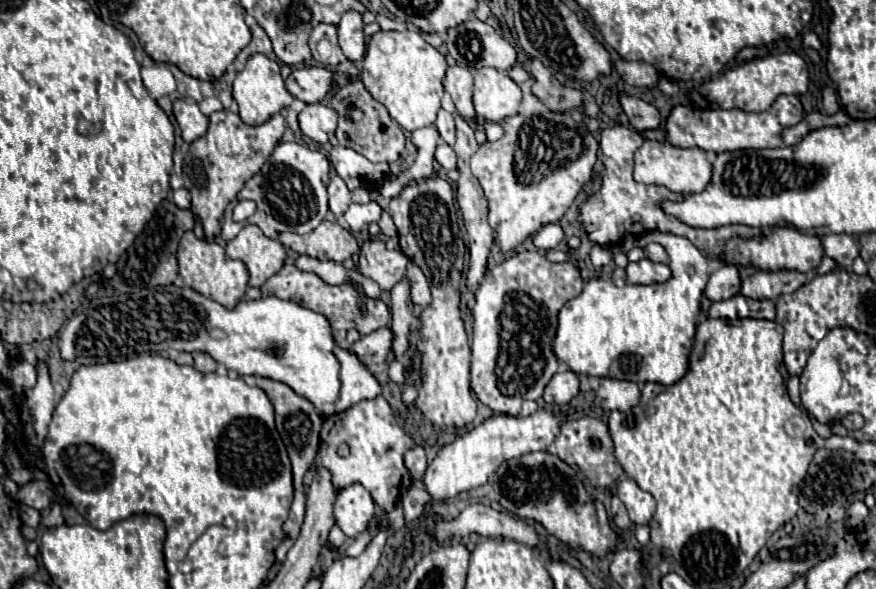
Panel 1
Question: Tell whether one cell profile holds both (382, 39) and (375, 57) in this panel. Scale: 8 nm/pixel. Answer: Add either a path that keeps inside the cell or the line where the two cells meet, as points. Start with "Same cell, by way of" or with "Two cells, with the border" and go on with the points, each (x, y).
Same cell, by way of (373, 48)

